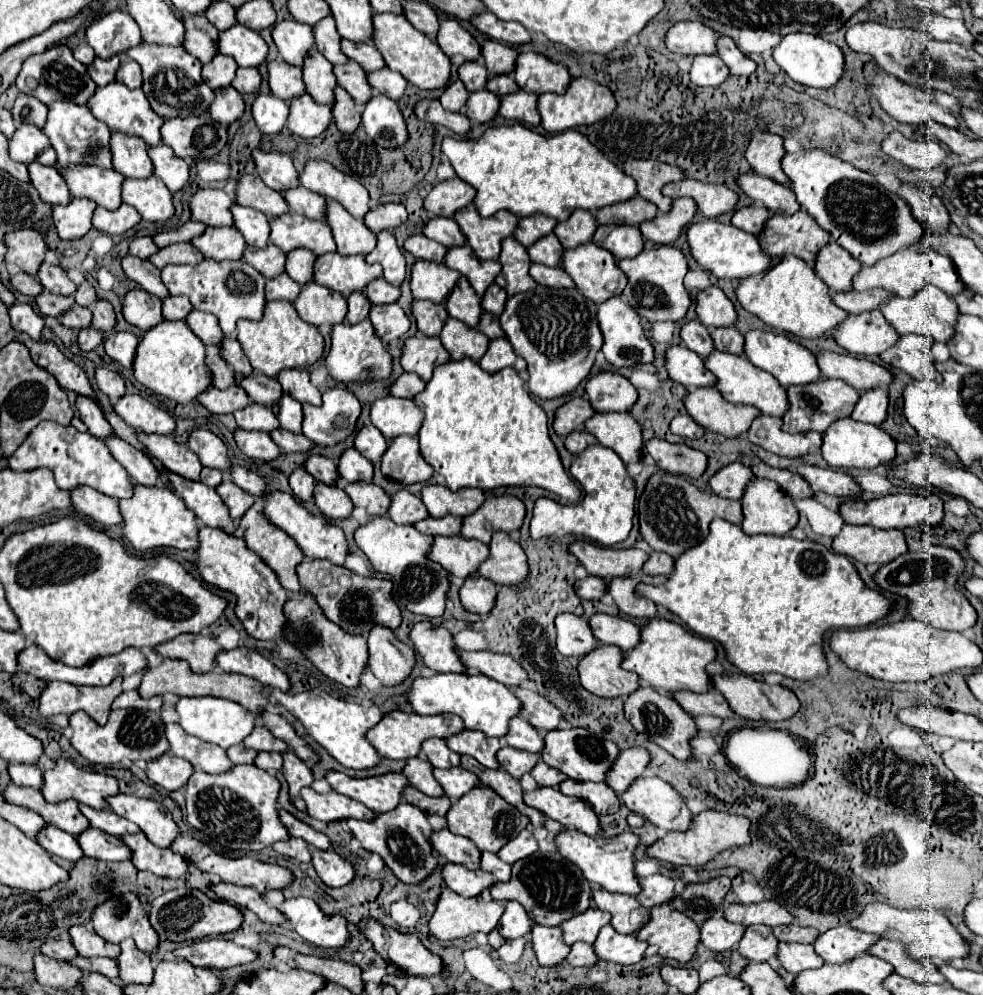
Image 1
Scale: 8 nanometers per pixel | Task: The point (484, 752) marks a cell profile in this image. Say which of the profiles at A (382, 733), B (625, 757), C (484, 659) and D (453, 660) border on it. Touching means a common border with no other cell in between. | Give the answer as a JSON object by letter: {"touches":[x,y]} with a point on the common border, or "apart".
{"A":{"touches":[456,734]},"B":"apart","C":"apart","D":"apart"}

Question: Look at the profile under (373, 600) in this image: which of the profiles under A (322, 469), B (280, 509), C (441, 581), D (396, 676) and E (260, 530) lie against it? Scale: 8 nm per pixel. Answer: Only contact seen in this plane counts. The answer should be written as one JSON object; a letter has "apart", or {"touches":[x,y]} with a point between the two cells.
{"A":"apart","B":{"touches":[326,559]},"C":{"touches":[397,602]},"D":{"touches":[380,625]},"E":{"touches":[297,573]}}

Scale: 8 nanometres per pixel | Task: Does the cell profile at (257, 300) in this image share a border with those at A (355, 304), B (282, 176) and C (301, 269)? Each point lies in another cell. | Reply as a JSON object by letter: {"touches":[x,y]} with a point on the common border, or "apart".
{"A":"apart","B":"apart","C":"apart"}

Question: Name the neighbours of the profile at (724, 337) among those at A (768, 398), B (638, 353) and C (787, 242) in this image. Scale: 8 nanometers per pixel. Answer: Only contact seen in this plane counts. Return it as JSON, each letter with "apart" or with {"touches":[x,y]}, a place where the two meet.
{"A":{"touches":[729,352]},"B":"apart","C":"apart"}

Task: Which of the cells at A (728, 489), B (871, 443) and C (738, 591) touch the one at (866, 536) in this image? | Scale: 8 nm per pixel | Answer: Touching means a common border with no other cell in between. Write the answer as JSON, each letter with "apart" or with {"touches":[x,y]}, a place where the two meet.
{"A":"apart","B":"apart","C":{"touches":[842,555]}}

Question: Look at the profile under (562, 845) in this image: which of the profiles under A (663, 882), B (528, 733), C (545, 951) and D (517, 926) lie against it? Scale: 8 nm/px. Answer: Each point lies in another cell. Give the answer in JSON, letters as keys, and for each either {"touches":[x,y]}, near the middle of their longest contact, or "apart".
{"A":{"touches":[640,886]},"B":"apart","C":"apart","D":"apart"}

